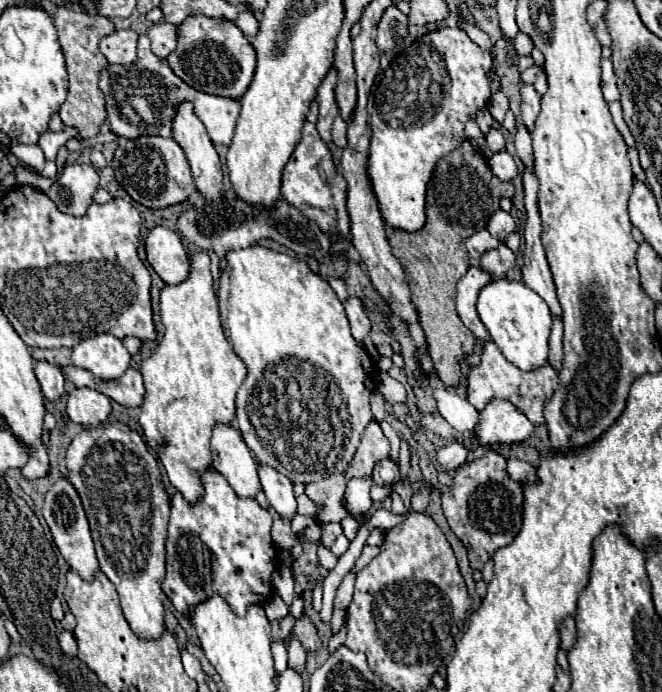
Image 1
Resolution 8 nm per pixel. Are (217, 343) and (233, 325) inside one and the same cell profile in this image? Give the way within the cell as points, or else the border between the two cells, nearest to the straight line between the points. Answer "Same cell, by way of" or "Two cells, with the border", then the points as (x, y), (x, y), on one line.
Two cells, with the border (216, 295), (223, 331), (229, 343), (233, 346), (235, 353), (245, 362), (248, 369), (247, 378), (243, 381), (236, 396), (235, 421)

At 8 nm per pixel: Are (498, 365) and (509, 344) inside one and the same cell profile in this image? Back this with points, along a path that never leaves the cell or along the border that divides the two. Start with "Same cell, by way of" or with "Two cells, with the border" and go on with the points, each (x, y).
Two cells, with the border (491, 340), (497, 344), (505, 359), (513, 363), (521, 371), (533, 371), (533, 369), (538, 369), (548, 362)

